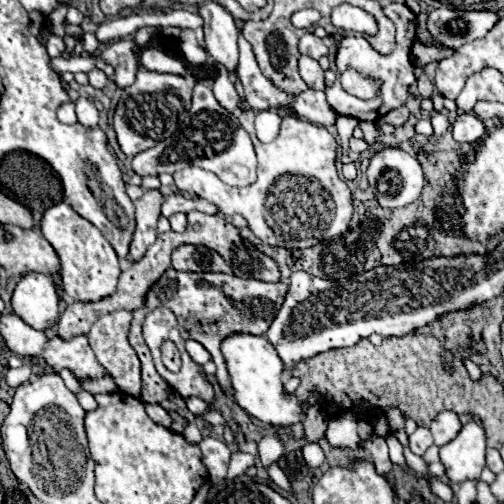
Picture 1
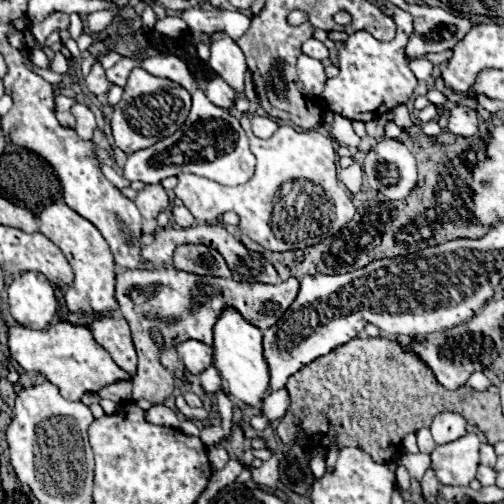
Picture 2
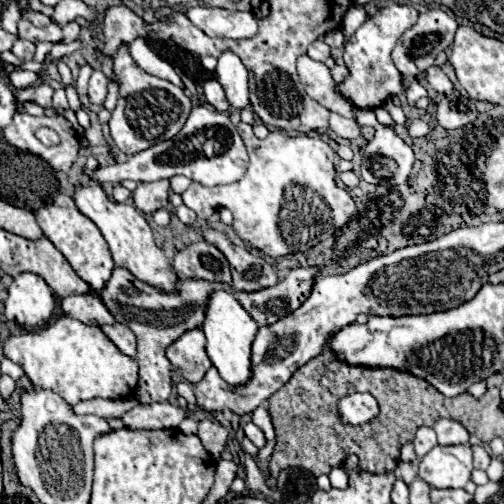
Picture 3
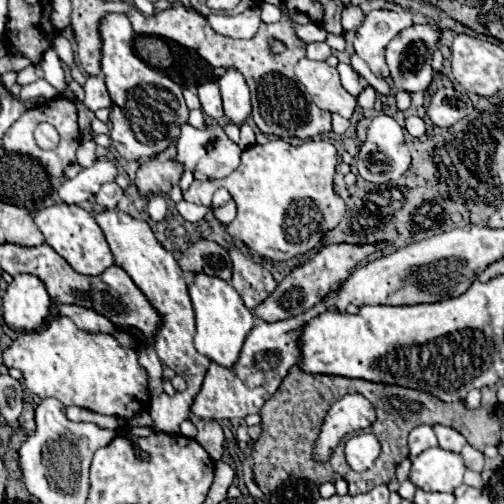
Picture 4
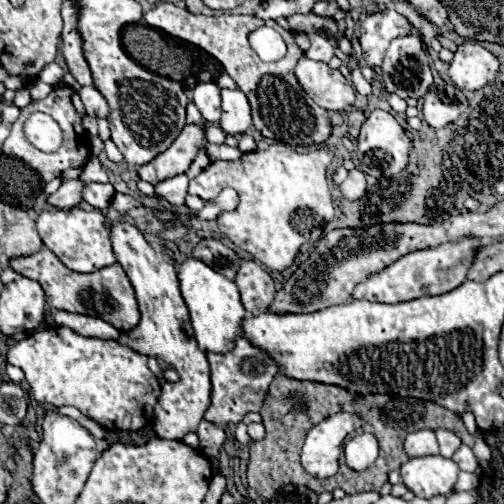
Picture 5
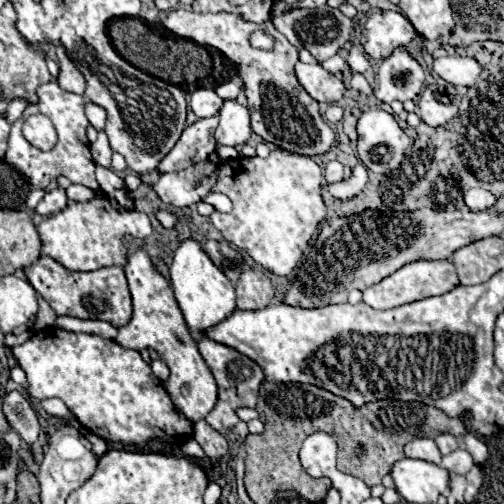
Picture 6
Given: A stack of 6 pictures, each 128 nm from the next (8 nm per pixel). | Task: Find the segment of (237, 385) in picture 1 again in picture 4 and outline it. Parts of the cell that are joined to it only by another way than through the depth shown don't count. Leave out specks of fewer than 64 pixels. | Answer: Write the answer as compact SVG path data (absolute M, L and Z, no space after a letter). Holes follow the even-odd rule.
M194 274L194 282L188 286L188 294L196 314L196 350L206 358L230 368L240 354L240 348L254 326L254 314L244 306L240 294L222 278Z

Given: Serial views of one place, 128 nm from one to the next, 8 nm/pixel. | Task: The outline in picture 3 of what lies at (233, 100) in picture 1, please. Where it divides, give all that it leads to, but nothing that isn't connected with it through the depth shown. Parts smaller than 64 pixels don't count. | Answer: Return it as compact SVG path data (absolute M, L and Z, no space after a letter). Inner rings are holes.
M206 80L204 82L204 98L206 102L218 110L218 112L228 112L228 102L226 102L226 96L224 96L224 90L220 86L218 80Z

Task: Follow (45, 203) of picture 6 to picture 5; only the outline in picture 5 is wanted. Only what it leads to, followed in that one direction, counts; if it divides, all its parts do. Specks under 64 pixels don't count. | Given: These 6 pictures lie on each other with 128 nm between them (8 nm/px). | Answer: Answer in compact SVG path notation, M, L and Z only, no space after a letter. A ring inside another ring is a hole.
M68 180L60 186L60 190L56 190L54 194L48 196L48 204L56 206L60 210L70 210L74 206L80 204L82 196L80 196L80 188L84 186L84 182L80 180Z

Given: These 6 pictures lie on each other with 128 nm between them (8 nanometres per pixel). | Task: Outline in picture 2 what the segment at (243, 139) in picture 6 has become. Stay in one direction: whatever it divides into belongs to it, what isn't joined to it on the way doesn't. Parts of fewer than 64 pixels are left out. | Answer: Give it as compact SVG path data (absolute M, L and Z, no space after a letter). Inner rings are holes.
M214 32L212 46L210 46L210 68L234 90L244 92L244 74L248 70L244 62L244 54L240 52L238 44L234 40L228 40L222 32Z

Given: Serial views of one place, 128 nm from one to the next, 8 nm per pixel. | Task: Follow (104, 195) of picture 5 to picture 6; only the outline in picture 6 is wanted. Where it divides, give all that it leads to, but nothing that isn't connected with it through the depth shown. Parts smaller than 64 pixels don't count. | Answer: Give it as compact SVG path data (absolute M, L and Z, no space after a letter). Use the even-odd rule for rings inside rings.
M70 184L66 188L66 196L68 200L78 200L78 202L84 202L84 200L90 200L94 196L94 192L82 184Z

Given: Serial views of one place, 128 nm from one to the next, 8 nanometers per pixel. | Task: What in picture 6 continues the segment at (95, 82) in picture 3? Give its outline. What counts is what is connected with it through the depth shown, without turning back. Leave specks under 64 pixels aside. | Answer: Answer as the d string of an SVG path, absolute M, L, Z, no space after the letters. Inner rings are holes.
M88 102L88 104L86 104L86 116L88 116L88 122L90 122L98 132L104 130L104 124L106 124L106 112L104 112L104 108Z

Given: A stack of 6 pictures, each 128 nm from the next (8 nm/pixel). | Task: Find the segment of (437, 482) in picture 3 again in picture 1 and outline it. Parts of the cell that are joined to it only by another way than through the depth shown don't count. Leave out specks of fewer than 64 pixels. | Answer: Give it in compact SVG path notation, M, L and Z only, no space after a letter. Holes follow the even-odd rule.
M468 422L462 426L460 434L440 448L440 462L446 468L450 482L476 480L484 468L486 436L484 428L478 422Z

